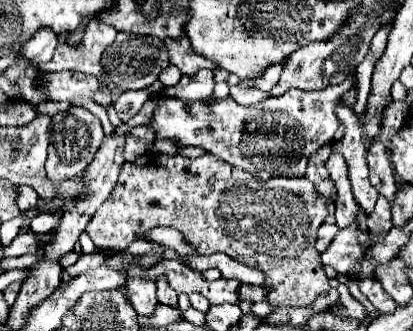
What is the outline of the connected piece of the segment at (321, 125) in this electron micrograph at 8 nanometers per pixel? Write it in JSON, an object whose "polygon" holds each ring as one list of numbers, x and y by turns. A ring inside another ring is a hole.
{"polygon":[[356,73,348,75,344,83,324,91,290,89,286,95,266,99,254,107,242,107,230,97,206,105,204,101,184,103,172,97,150,95,150,99,158,99,158,107,152,115,152,127,158,131,158,139,176,139,184,147,204,147,208,153,252,173,258,179,302,177,308,157,324,143,332,141,334,131,340,125,334,111,344,105,344,93,354,87]]}

